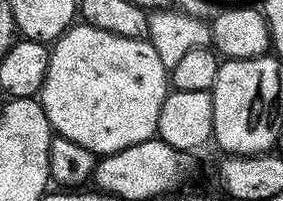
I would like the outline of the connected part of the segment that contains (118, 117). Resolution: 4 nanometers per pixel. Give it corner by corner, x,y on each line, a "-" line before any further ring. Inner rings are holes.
73,24
56,38
38,100
59,136
97,155
117,153
156,137
158,111
170,91
170,73
148,39
126,39
98,27

